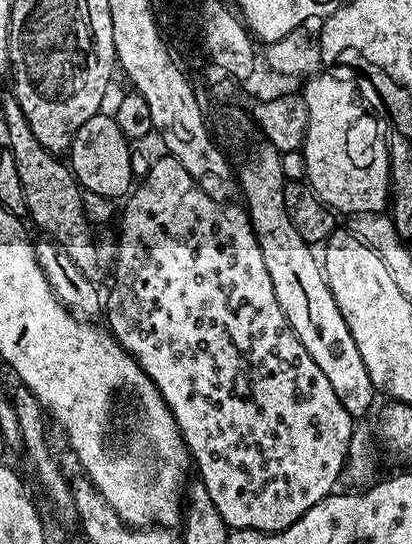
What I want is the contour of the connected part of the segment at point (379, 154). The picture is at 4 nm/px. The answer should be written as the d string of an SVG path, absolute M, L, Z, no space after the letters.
M320 71L315 75L309 76L308 81L302 89L302 96L305 101L306 111L308 112L308 126L306 127L304 144L302 146L302 154L304 153L304 173L307 184L313 193L328 206L329 209L337 214L346 213L345 215L353 215L362 212L385 212L390 205L390 162L388 159L389 138L384 138L384 125L380 120L384 117L383 105L386 105L385 98L381 97L379 92L373 88L359 89L352 81L343 81L340 77L331 77L330 74L324 73L328 71Z

